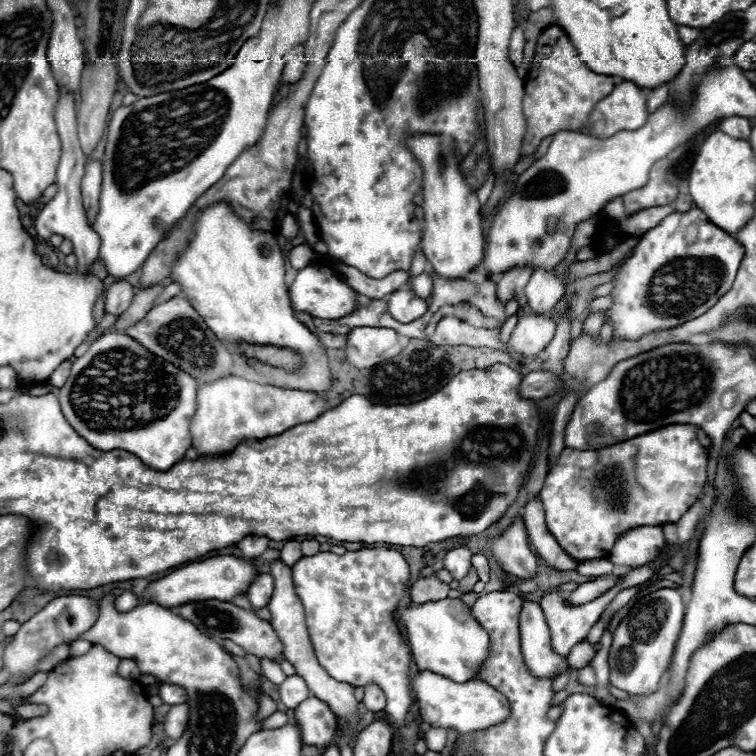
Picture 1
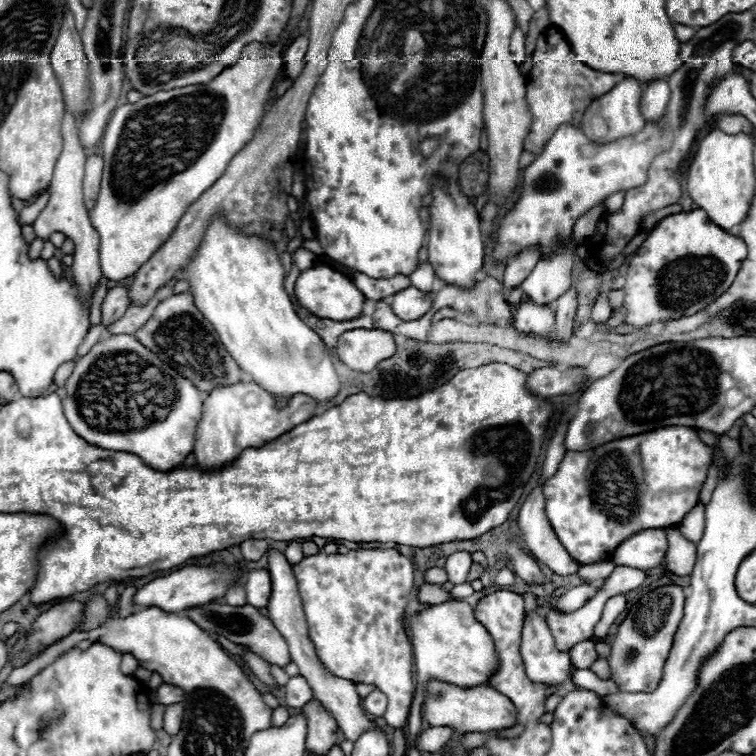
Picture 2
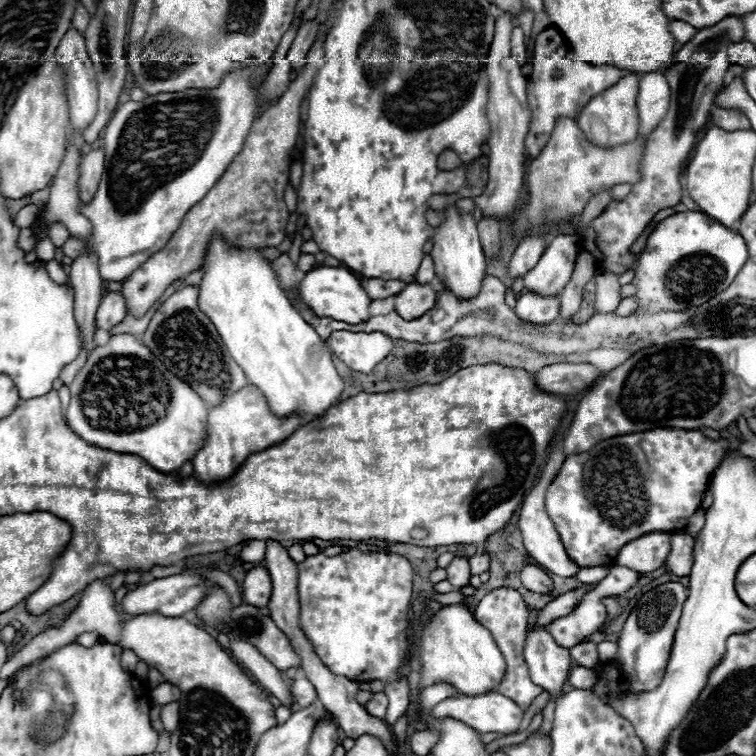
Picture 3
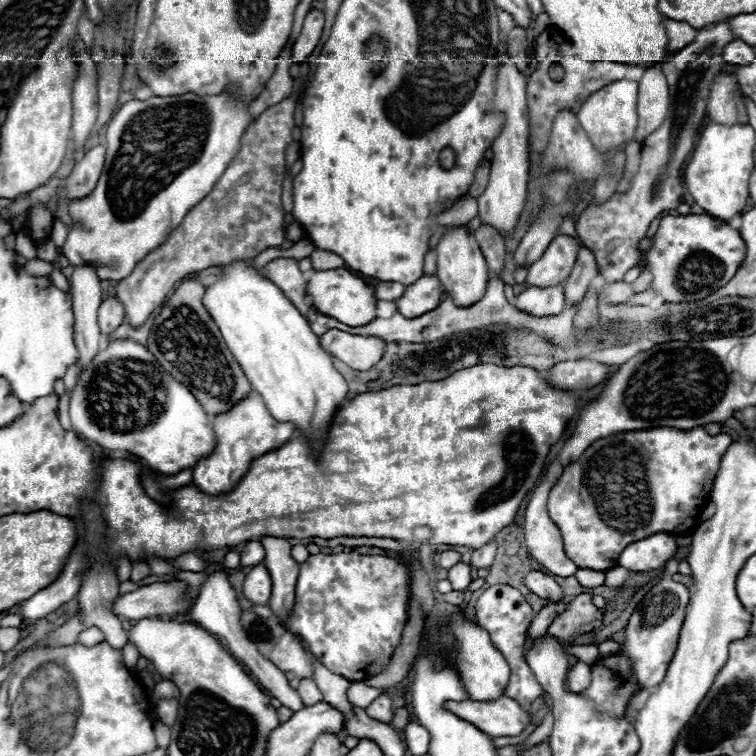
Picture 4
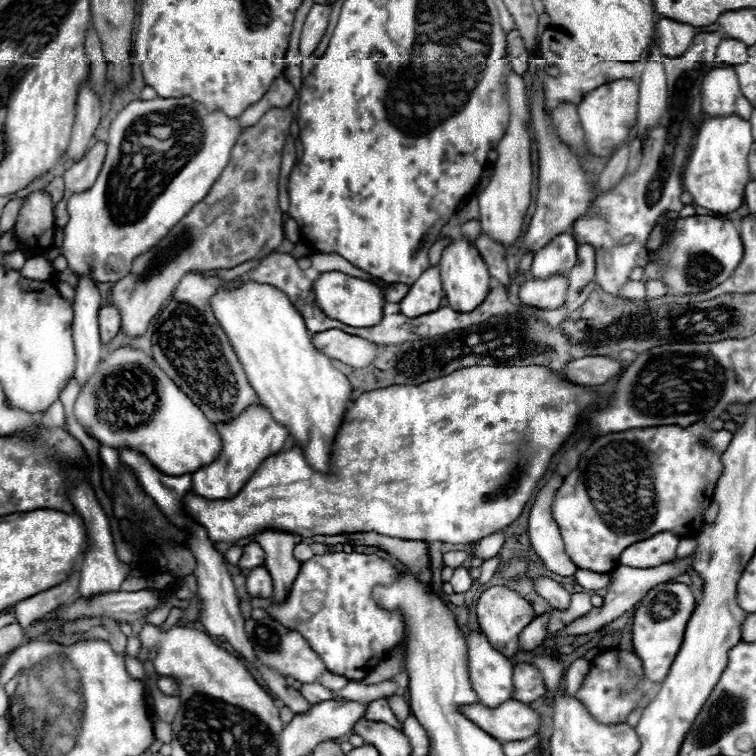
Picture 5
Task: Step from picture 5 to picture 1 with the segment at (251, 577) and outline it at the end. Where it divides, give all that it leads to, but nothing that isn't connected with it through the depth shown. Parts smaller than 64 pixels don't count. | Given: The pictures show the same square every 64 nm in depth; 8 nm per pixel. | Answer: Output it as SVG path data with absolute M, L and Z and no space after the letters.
M260 574L256 580L250 584L246 596L254 608L264 608L270 602L270 596L274 592L274 580L270 574Z

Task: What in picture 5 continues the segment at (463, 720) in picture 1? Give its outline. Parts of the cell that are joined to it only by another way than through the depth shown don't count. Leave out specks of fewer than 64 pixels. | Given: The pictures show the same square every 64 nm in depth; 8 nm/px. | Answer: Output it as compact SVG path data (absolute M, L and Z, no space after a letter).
M506 700L498 708L488 708L484 704L468 704L462 706L460 712L480 730L500 742L530 738L540 726L540 716L528 704L522 704L518 700Z

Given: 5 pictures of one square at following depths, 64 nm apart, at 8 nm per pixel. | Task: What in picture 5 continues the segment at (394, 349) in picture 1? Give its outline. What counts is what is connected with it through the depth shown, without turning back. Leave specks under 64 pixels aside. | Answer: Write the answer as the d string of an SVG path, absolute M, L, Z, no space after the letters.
M336 328L312 334L312 340L314 346L328 358L336 358L352 368L366 368L378 356L378 344Z

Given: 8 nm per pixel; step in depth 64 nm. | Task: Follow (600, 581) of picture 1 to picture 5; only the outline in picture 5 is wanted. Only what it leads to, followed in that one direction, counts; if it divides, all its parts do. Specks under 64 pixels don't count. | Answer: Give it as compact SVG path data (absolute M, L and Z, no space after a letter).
M548 612L536 616L522 632L520 632L520 648L522 650L534 650L538 648L548 634Z

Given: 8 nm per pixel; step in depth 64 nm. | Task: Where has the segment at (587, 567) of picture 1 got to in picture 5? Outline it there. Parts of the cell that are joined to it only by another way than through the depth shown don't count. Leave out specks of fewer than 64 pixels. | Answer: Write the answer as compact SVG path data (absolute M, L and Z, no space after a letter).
M578 568L574 578L586 590L600 590L600 588L608 586L608 574L600 574L600 572L588 572L588 570Z

